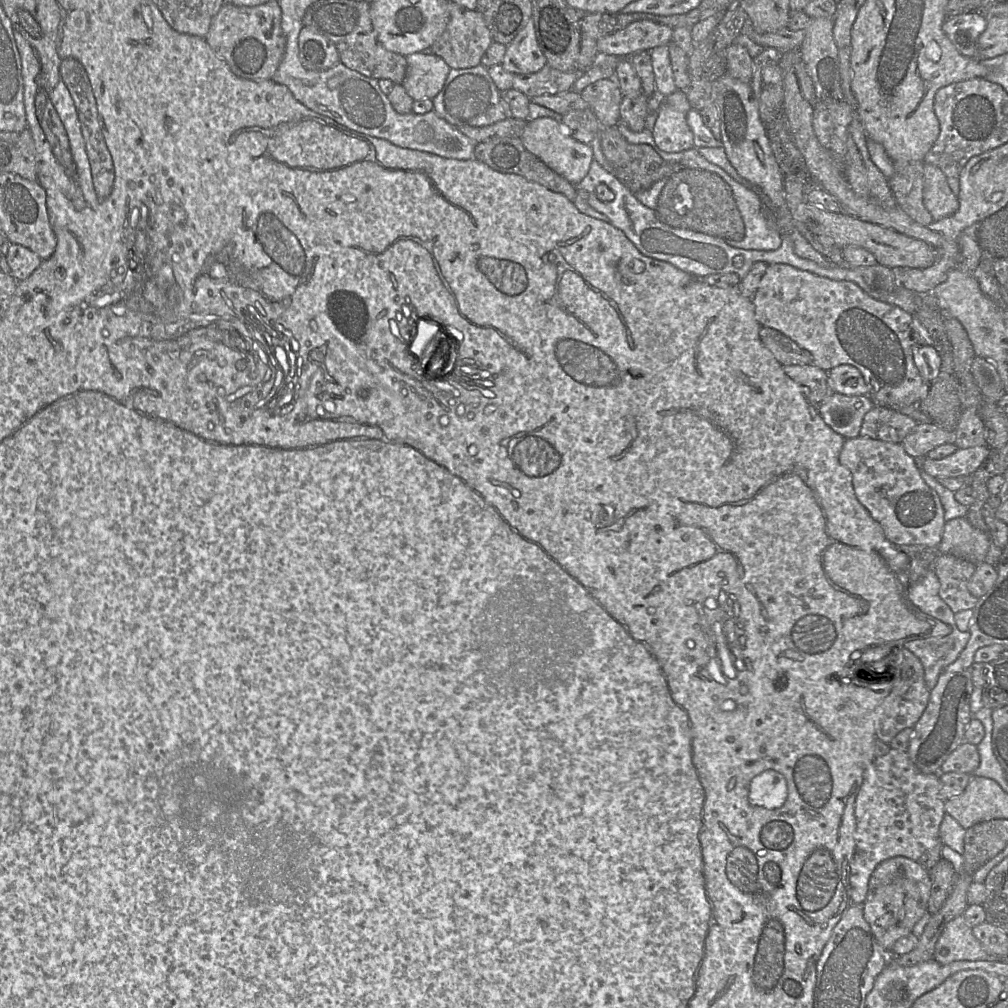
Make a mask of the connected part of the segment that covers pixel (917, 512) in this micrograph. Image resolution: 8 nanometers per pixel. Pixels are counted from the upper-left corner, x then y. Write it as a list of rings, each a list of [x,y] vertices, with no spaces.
[[[863,436],[845,439],[839,462],[850,470],[857,499],[868,510],[872,518],[881,525],[890,542],[897,547],[936,548],[939,546],[945,524],[944,508],[938,494],[921,477],[921,469],[917,465],[917,460],[907,454],[901,443],[886,442]]]

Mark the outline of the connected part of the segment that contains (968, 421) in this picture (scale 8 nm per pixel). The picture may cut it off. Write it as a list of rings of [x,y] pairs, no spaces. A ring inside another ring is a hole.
[[[976,408],[962,410],[953,444],[959,449],[987,445],[984,423]]]

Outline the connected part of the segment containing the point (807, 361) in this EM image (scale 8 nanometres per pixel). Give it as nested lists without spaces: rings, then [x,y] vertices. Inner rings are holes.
[[[761,326],[760,339],[782,365],[812,365],[810,352],[771,327]]]

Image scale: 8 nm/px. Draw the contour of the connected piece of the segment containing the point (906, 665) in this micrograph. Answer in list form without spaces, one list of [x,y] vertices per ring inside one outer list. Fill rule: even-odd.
[[[906,648],[895,650],[890,656],[892,660],[896,660],[896,663],[900,660],[900,681],[881,702],[877,710],[875,728],[876,737],[887,744],[900,731],[915,726],[927,707],[930,697],[930,690],[925,683],[924,668],[919,658]]]

